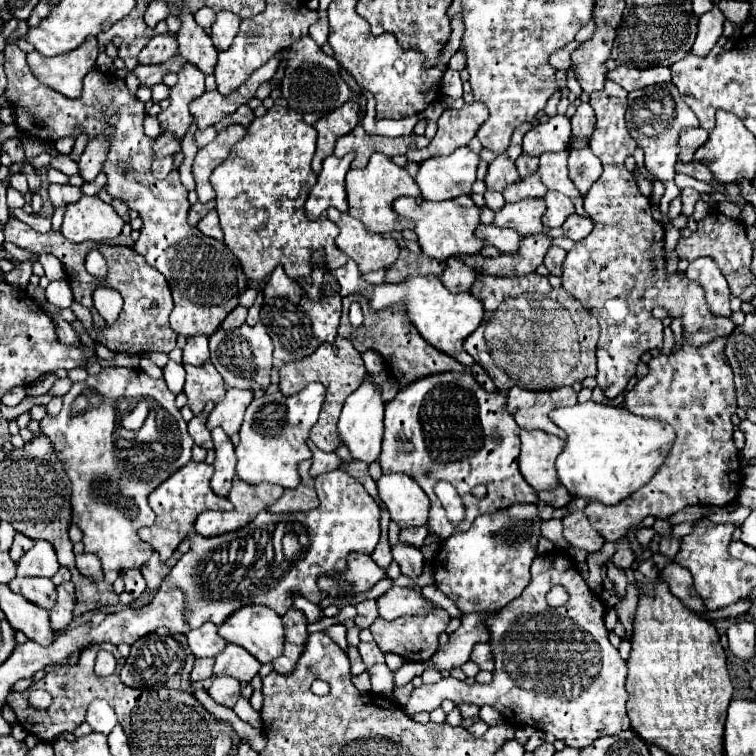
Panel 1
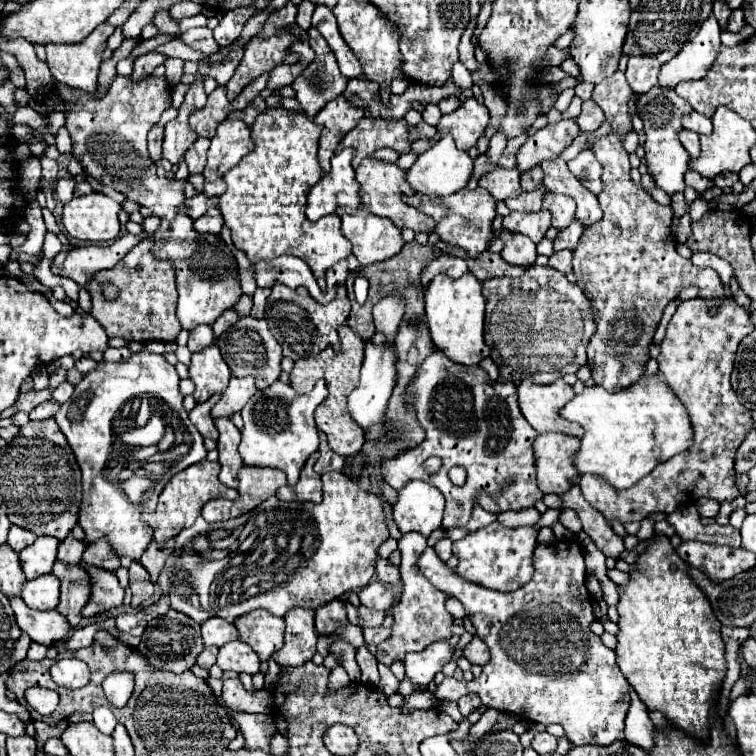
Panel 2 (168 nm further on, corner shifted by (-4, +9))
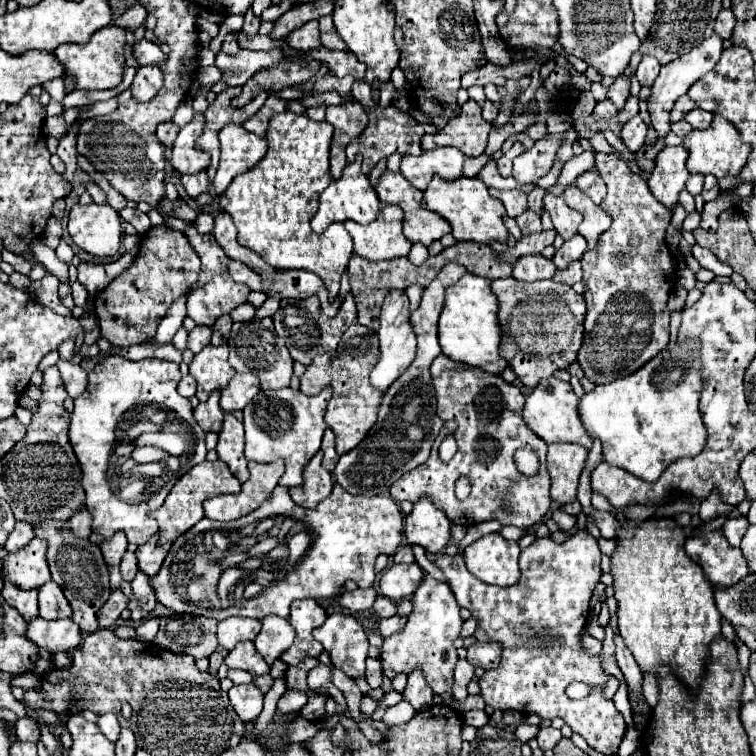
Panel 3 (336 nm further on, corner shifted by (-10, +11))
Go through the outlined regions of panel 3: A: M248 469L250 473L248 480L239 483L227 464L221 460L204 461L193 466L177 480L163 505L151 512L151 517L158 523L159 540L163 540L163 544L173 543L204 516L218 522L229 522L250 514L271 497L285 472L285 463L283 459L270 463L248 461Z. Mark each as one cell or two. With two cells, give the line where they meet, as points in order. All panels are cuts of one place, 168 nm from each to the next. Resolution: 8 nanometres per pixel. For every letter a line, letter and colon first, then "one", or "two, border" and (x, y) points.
A: two, border (242, 483), (237, 493), (219, 494), (209, 497), (202, 504), (204, 515)

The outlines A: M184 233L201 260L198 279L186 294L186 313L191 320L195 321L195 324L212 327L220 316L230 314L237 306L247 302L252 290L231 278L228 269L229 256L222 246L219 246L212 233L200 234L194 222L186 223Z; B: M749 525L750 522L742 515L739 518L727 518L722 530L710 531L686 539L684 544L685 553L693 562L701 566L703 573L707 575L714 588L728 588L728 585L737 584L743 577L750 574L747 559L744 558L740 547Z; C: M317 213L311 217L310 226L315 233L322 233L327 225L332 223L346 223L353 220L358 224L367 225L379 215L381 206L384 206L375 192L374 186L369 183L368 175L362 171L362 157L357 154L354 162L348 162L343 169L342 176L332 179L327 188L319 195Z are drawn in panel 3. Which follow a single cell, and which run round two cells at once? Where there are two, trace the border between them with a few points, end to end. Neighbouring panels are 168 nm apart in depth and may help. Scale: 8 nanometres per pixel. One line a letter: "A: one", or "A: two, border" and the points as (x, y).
A: one
B: two, border (722, 530), (721, 533), (724, 537), (733, 546), (739, 547)
C: one

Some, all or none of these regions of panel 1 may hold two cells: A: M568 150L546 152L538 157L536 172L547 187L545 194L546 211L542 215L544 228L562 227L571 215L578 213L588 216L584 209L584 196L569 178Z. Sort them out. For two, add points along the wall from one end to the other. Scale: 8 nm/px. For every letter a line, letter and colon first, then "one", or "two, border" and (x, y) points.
A: two, border (548, 190), (556, 190), (564, 194), (576, 211)

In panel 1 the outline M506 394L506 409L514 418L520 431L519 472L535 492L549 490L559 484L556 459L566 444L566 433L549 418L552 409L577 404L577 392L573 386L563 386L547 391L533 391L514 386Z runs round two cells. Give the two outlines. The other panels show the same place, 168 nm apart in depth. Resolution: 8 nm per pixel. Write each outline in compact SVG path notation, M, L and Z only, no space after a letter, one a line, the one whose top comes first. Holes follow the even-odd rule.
M514 386L506 394L506 409L521 430L540 430L566 440L561 430L549 418L552 409L577 404L573 386L563 386L547 391L533 391Z
M540 430L520 431L519 472L535 492L549 490L559 484L556 459L566 440Z

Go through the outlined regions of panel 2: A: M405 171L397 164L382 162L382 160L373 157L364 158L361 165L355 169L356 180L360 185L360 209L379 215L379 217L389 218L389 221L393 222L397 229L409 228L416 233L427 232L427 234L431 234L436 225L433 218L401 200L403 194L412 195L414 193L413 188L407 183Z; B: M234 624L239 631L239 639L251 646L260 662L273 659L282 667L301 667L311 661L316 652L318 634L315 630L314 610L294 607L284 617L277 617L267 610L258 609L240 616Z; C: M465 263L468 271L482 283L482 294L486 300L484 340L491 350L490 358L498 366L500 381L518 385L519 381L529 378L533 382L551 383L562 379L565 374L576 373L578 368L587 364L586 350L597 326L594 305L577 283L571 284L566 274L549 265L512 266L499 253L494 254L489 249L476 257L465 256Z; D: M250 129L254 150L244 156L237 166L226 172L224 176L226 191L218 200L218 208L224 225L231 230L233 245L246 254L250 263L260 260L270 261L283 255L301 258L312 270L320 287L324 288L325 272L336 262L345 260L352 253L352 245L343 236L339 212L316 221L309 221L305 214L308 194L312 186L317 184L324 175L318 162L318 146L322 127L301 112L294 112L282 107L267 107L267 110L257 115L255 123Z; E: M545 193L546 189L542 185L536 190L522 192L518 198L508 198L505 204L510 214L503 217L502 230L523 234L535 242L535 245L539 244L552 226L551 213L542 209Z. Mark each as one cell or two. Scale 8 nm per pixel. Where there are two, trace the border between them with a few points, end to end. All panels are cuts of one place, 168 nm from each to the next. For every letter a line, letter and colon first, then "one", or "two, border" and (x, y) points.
A: one
B: two, border (284, 617), (283, 645), (271, 656), (272, 658)
C: two, border (528, 268), (520, 276), (491, 277), (482, 283)
D: one
E: two, border (541, 209), (535, 212), (513, 211), (510, 213)

